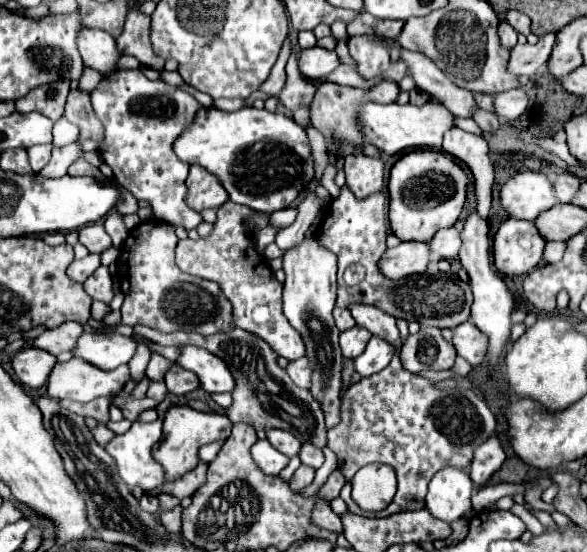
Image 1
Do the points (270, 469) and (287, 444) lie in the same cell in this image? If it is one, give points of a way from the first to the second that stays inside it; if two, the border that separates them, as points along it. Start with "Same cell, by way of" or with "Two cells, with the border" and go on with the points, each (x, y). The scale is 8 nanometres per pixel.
Two cells, with the border (266, 440), (269, 443), (271, 443), (271, 445), (277, 451), (280, 451), (281, 453), (283, 453), (283, 455), (286, 455), (288, 458), (290, 458)

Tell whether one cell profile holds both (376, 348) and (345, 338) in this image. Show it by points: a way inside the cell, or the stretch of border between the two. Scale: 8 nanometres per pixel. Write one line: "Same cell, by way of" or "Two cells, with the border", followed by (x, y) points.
Two cells, with the border (352, 360), (355, 359), (355, 357), (361, 355), (361, 353), (364, 351), (364, 348), (367, 346), (368, 340), (372, 336)

